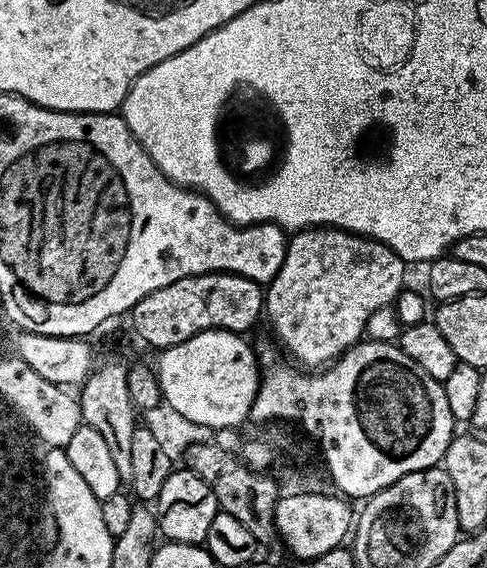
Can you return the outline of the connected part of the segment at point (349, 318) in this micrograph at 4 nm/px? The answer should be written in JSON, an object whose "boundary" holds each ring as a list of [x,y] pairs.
{"boundary":[[[316,226],[291,233],[284,264],[280,264],[280,272],[276,272],[264,290],[264,314],[267,319],[270,317],[273,337],[288,354],[290,349],[289,357],[299,358],[294,360],[303,367],[325,367],[365,335],[362,333],[377,310],[384,309],[386,305],[387,309],[397,299],[404,289],[402,281],[406,278],[406,270],[408,266],[402,257],[375,238],[363,238],[361,234],[332,226]]]}

